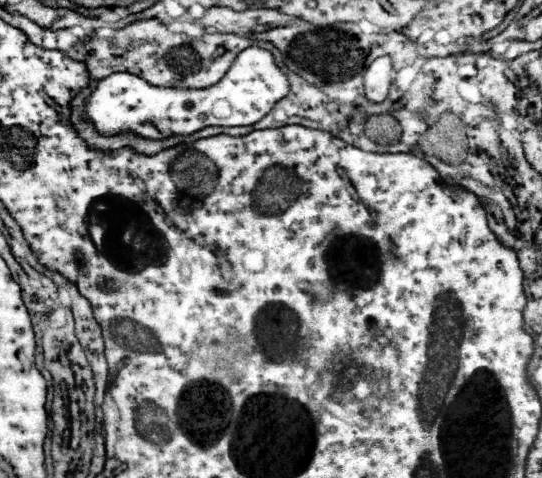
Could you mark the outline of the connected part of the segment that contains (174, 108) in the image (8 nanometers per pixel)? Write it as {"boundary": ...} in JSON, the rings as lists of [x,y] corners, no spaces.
{"boundary":[[[251,46],[243,50],[229,72],[217,86],[205,90],[181,90],[149,86],[143,78],[121,72],[99,80],[97,88],[87,96],[83,116],[103,136],[117,136],[123,132],[143,136],[149,140],[165,140],[173,134],[191,136],[205,126],[247,126],[257,124],[275,102],[285,98],[289,82],[275,66],[273,54]]]}

